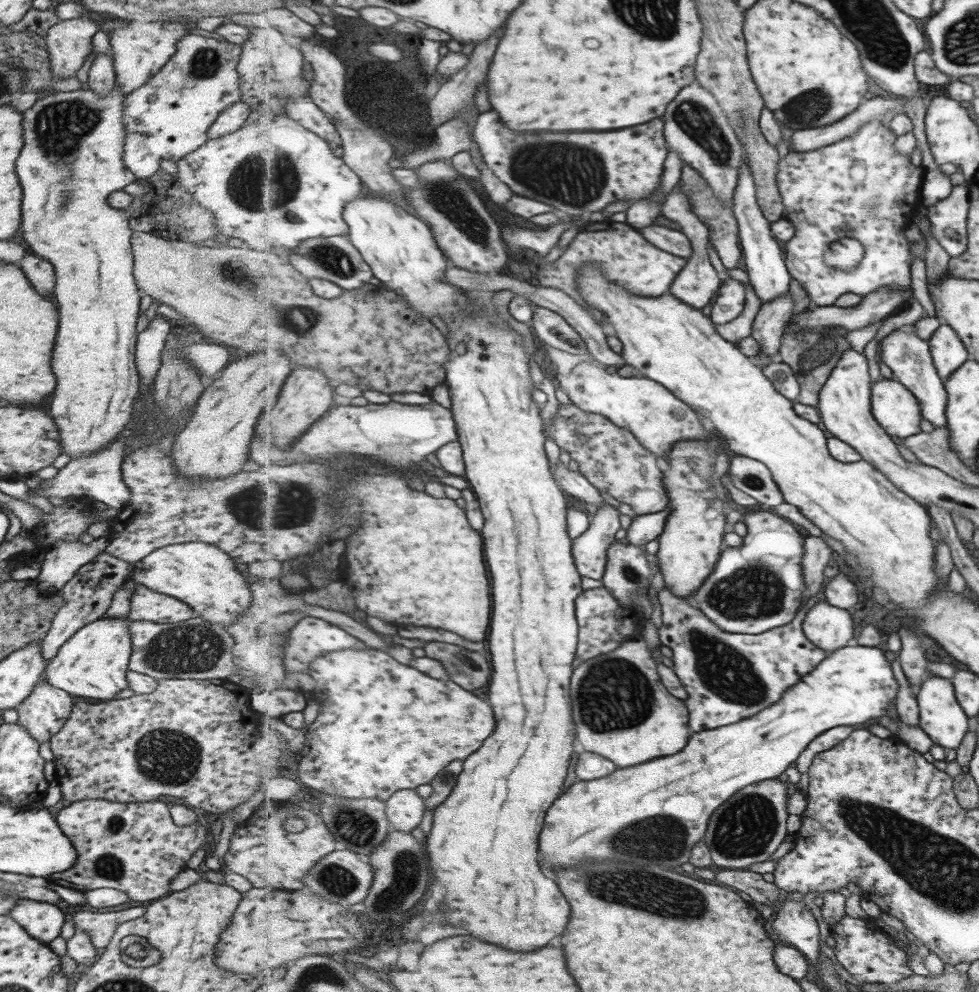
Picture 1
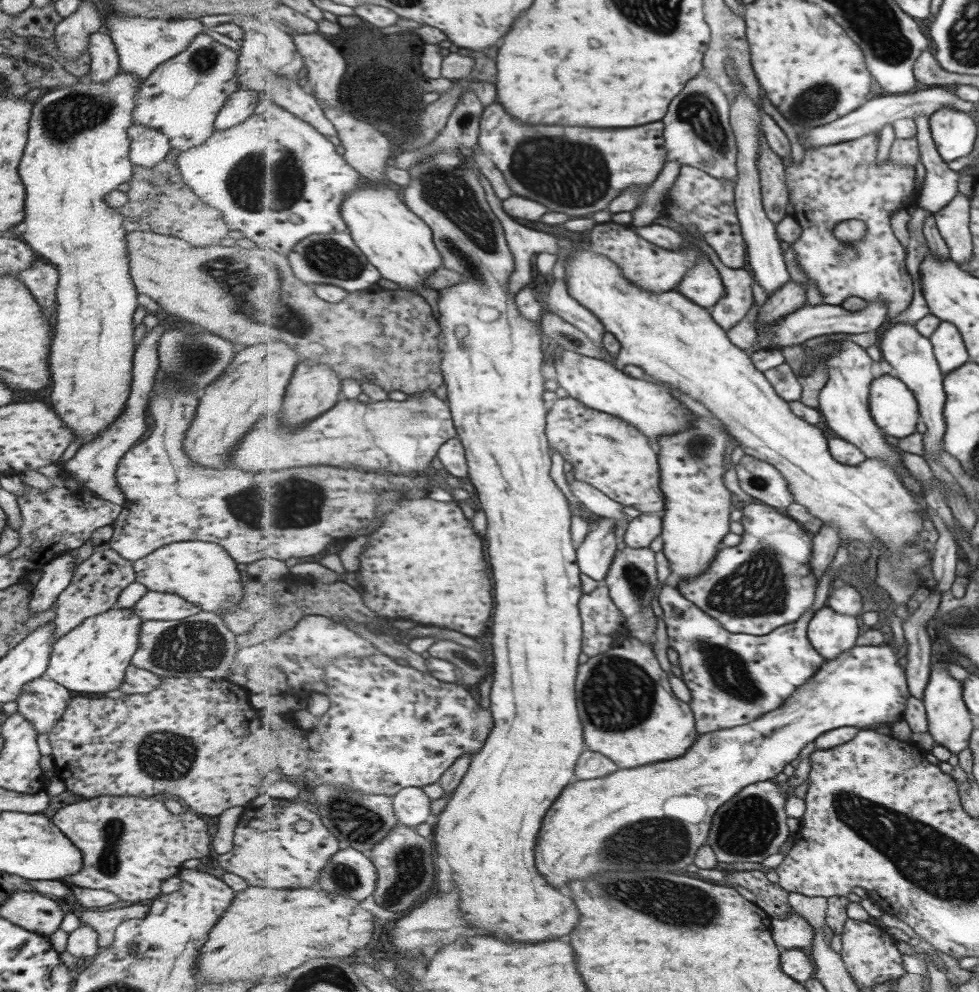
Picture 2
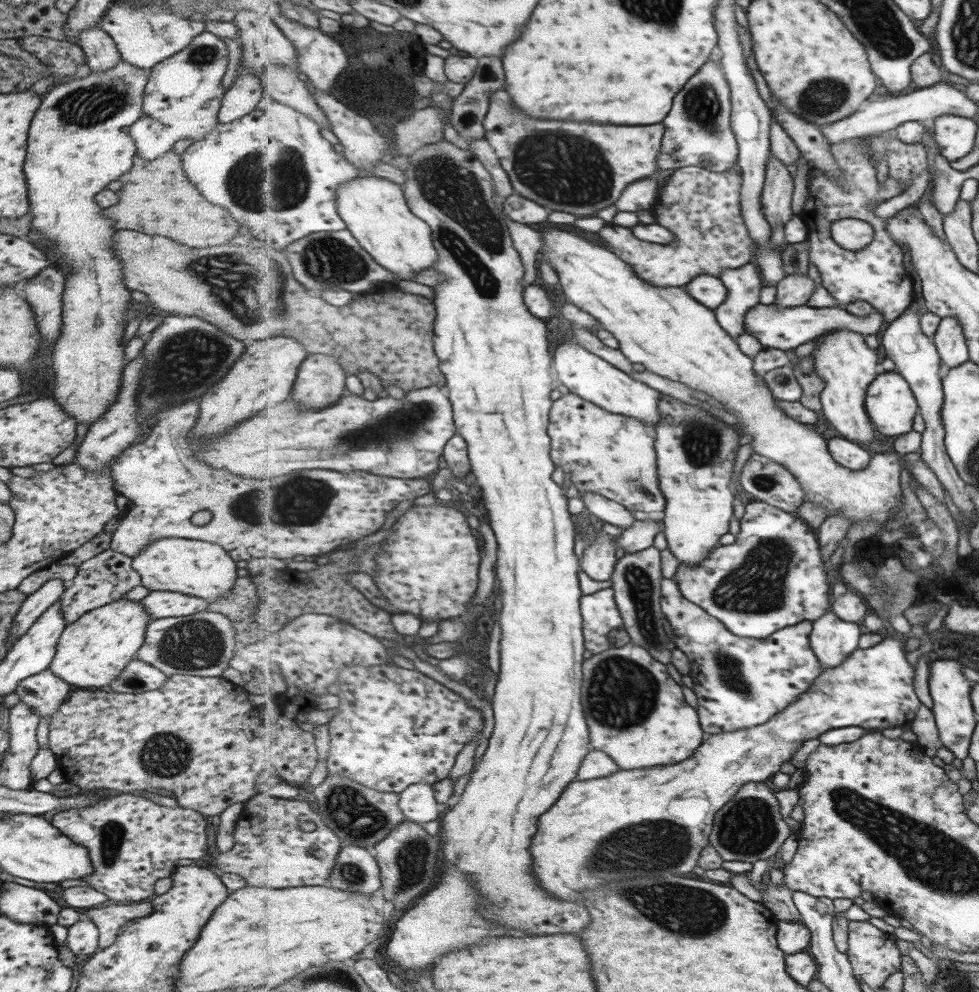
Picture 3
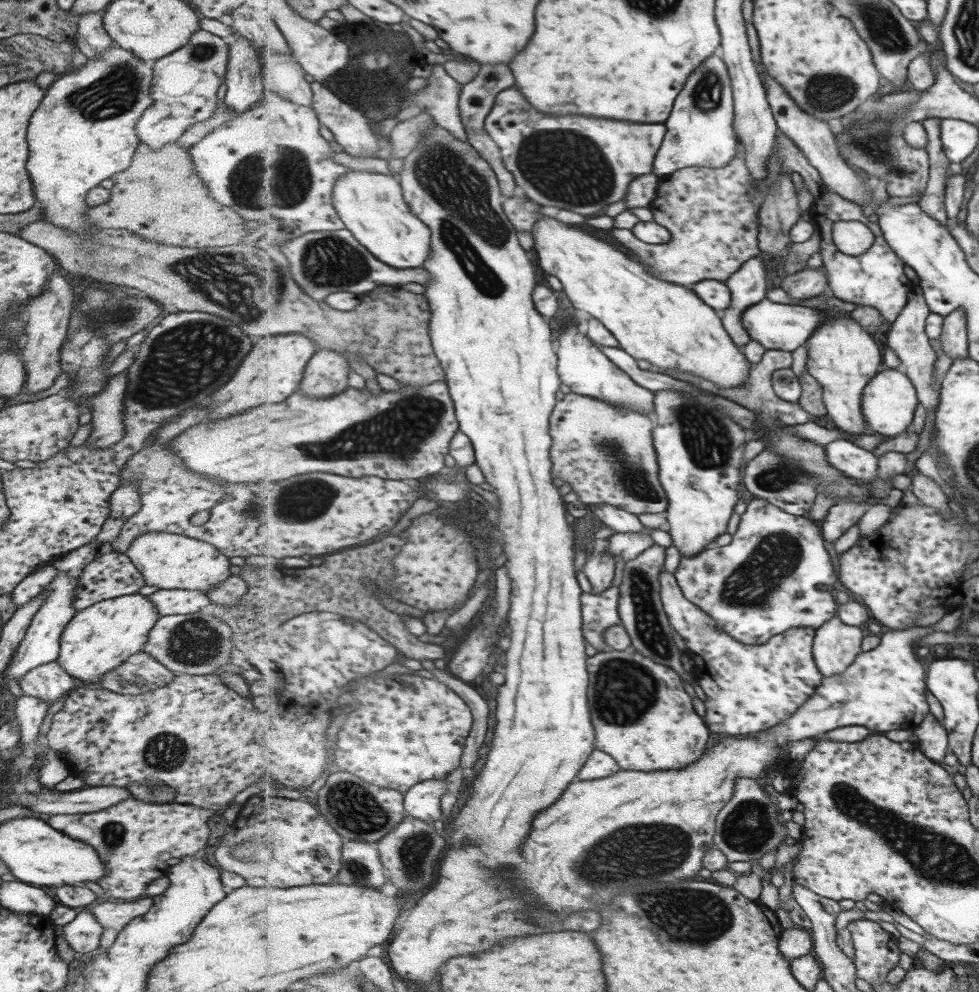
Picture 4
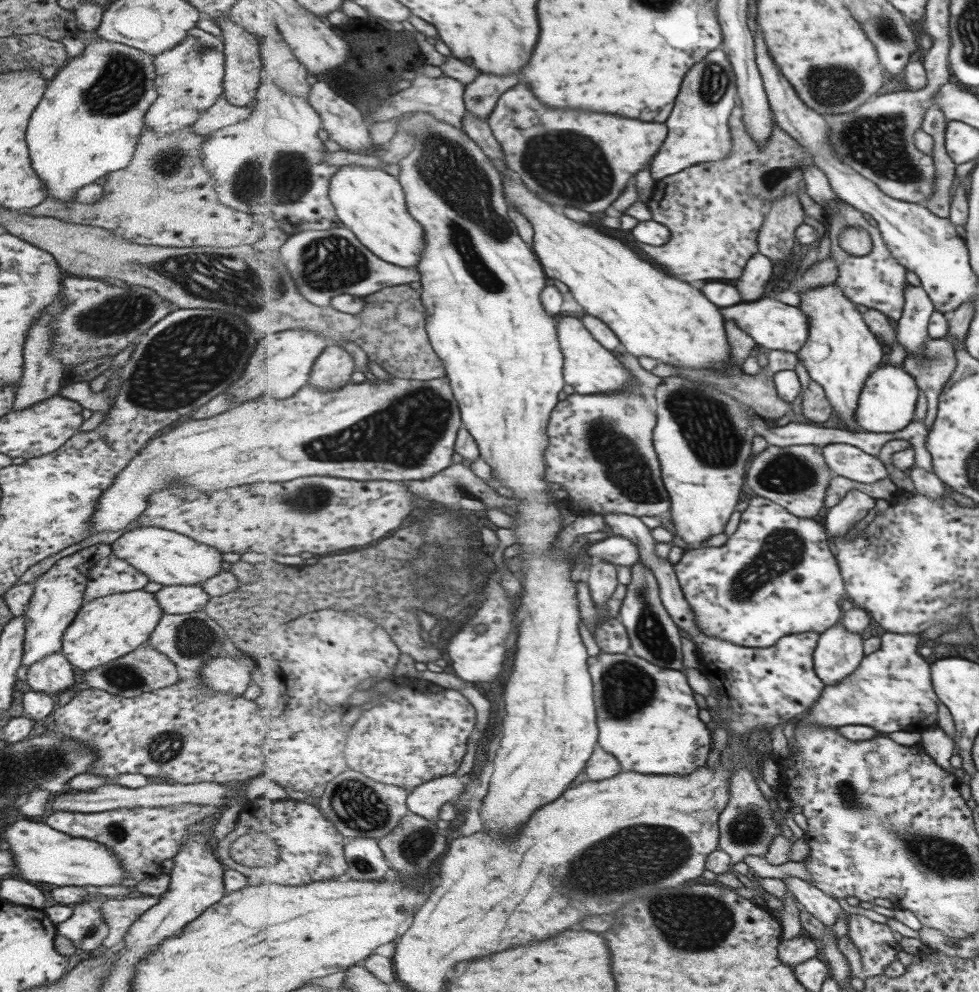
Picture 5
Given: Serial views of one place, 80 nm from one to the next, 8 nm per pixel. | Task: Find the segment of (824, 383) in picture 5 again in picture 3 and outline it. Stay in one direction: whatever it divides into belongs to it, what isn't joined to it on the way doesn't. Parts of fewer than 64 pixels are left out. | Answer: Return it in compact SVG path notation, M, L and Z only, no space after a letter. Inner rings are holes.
M843 329L820 336L811 353L816 372L826 383L822 392L822 405L828 422L841 436L856 441L872 453L883 451L887 446L872 423L866 407L868 388L880 374L881 358L878 351L867 344L863 333Z

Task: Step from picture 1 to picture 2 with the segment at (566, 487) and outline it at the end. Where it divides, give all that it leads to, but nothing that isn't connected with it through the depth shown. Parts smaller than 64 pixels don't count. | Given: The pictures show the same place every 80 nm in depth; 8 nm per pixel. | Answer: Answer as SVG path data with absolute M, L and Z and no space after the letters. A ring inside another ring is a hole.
M574 477L572 484L569 486L572 494L579 502L584 504L588 511L598 515L599 518L615 519L619 523L626 520L630 521L625 514L625 510L623 510L624 504L613 500L588 482L576 480Z

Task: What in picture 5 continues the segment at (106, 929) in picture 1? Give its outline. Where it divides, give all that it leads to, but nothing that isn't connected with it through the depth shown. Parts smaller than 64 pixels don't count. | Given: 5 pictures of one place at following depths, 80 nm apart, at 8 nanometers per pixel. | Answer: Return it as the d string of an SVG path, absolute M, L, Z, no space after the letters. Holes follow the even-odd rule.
M133 894L99 904L100 913L108 926L108 933L102 940L101 949L111 950L119 946L131 923L157 904L158 900L159 896Z

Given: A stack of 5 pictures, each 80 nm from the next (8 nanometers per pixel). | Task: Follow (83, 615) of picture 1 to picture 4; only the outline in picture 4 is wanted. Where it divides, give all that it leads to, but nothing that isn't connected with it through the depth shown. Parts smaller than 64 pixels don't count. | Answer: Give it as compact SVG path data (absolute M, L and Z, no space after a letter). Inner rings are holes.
M112 550L83 567L72 605L77 612L100 600L136 593L143 585L144 578L133 563Z

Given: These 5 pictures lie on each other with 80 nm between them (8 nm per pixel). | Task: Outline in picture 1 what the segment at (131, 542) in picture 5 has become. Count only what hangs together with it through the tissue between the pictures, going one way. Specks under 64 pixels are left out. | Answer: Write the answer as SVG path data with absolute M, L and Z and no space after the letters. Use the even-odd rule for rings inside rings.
M194 542L170 544L151 552L132 565L130 580L145 588L175 597L207 622L230 625L248 606L250 579L230 556L215 545Z

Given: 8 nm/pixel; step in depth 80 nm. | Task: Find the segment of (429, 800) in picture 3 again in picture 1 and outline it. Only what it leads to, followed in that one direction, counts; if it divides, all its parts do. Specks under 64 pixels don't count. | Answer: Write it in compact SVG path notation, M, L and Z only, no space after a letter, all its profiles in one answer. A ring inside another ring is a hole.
M415 789L398 790L386 805L392 830L411 832L423 822L426 802Z

